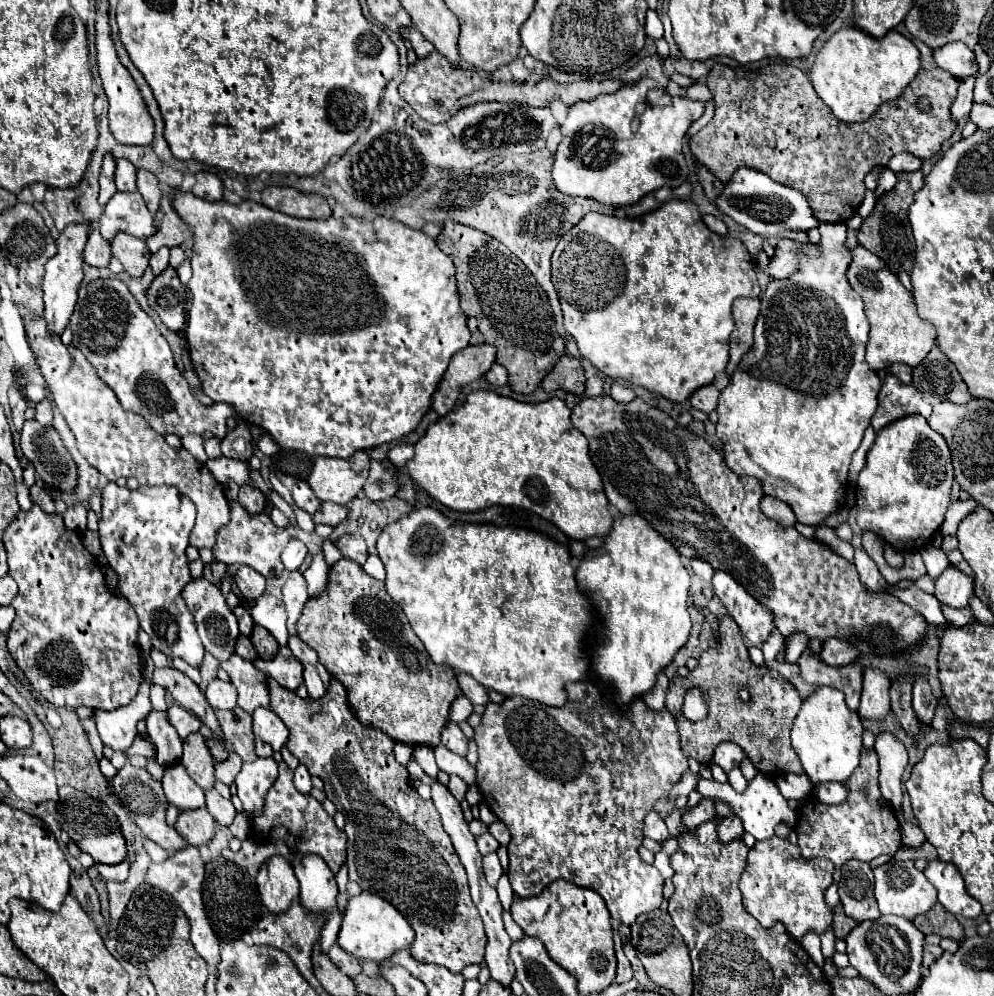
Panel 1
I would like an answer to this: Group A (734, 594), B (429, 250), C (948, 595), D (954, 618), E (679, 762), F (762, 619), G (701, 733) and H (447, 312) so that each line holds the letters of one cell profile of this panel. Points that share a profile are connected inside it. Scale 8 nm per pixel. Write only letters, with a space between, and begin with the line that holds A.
A F
B H
C
D
E
G

